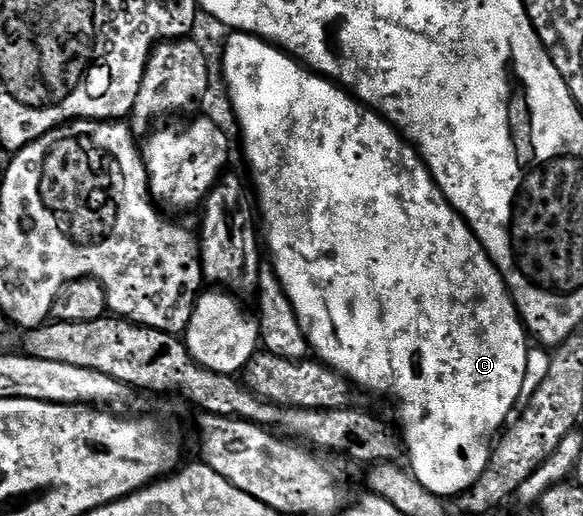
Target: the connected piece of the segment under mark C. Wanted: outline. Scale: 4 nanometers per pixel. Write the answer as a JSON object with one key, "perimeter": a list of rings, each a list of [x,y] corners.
{"perimeter":[[[232,32],[229,37],[229,40],[224,44],[224,84],[228,87],[228,100],[232,103],[233,110],[236,111],[236,120],[240,123],[240,132],[244,135],[244,156],[248,159],[249,170],[252,171],[253,181],[251,180],[251,183],[254,185],[254,192],[258,197],[258,216],[262,221],[263,235],[266,237],[266,250],[267,253],[269,250],[272,254],[273,267],[276,269],[278,278],[294,306],[294,314],[298,314],[298,322],[302,322],[302,334],[306,334],[309,349],[314,353],[315,359],[345,376],[357,389],[365,388],[366,391],[373,392],[376,396],[385,396],[386,399],[393,400],[396,403],[397,410],[400,411],[400,424],[404,427],[402,444],[406,449],[406,460],[408,456],[409,462],[412,463],[410,471],[416,477],[416,481],[422,486],[426,486],[426,490],[430,490],[441,498],[459,497],[460,493],[465,492],[467,488],[471,488],[473,482],[484,472],[484,467],[488,465],[490,455],[490,441],[509,423],[510,417],[513,415],[512,407],[521,403],[522,378],[526,378],[526,354],[530,347],[530,336],[524,327],[524,321],[516,312],[516,304],[512,300],[512,295],[508,293],[508,287],[504,285],[499,270],[496,269],[494,262],[486,254],[482,242],[478,242],[478,238],[472,233],[468,223],[453,210],[447,198],[442,194],[440,187],[434,182],[434,178],[429,174],[420,153],[380,113],[364,107],[353,93],[341,88],[333,80],[327,80],[326,77],[318,75],[312,69],[305,68],[296,57],[288,55],[283,48],[268,43],[262,37],[251,36],[248,32]]]}

